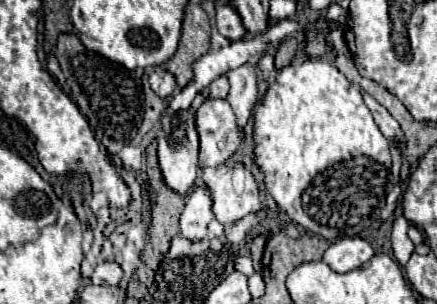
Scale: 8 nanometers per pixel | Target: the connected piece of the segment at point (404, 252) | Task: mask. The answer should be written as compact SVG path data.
M396 213L394 229L392 229L392 251L394 251L396 261L402 267L408 263L408 259L414 251L414 243L408 237L408 227L410 227L410 223L406 221L406 217L402 213Z

